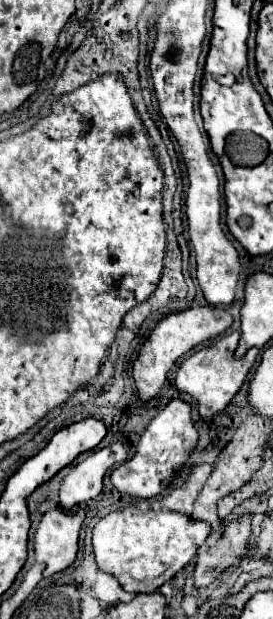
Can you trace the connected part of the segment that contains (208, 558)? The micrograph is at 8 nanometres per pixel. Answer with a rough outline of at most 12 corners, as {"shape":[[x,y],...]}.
{"shape":[[241,515],[197,555],[195,587],[207,587],[243,555],[253,515]]}

